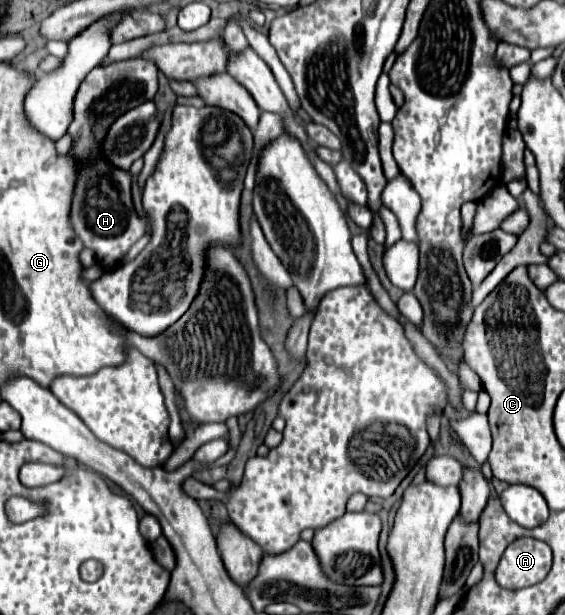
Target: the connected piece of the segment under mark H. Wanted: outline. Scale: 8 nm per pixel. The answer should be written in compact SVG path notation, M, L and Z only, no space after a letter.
M145 58L97 66L87 74L75 96L75 118L69 126L69 134L73 136L71 152L77 156L81 166L71 208L71 224L73 230L79 232L77 236L83 240L85 248L91 248L99 264L105 268L119 266L127 250L145 234L145 222L137 216L131 202L131 174L109 166L101 158L99 144L113 120L155 96L157 72L155 62Z

